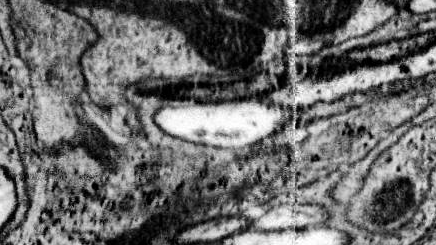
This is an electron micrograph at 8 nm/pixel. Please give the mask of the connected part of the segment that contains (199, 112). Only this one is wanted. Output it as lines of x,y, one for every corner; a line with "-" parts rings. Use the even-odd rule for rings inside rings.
257,98
229,100
229,102
196,102
189,105
184,100
163,100
159,110
153,114
155,124
169,136
181,138
193,144
219,146
219,148
247,148
255,142
269,138
287,118
293,118
293,110
283,110
277,106
265,106

